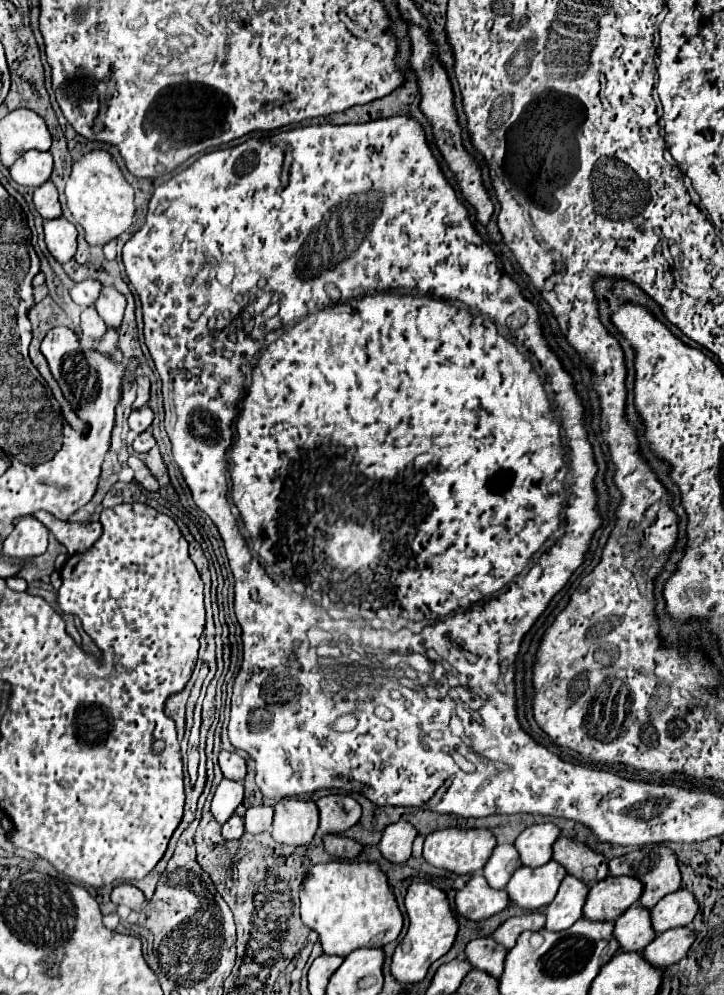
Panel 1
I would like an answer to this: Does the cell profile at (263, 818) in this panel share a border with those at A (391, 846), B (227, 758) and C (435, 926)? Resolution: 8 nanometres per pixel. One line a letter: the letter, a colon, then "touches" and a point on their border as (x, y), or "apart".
A: apart
B: apart
C: apart

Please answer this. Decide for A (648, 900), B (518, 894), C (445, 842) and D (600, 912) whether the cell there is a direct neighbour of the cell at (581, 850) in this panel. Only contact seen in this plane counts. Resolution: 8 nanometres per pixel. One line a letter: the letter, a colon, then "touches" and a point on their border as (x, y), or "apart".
A: touches (608, 865)
B: touches (561, 865)
C: apart
D: touches (599, 880)

